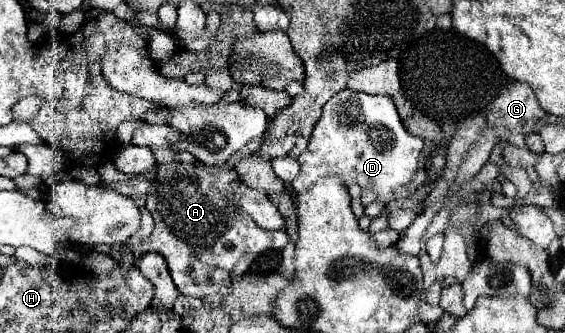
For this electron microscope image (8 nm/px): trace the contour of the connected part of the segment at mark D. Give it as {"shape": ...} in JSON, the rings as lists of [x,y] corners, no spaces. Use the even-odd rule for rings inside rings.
{"shape":[[[353,90],[337,92],[325,106],[319,122],[313,128],[307,150],[299,156],[301,172],[293,180],[293,190],[299,194],[315,184],[317,178],[337,174],[343,182],[355,180],[365,194],[365,202],[375,200],[393,202],[407,198],[407,186],[417,172],[419,152],[423,140],[411,136],[397,114],[397,108],[389,96],[371,96]]]}

